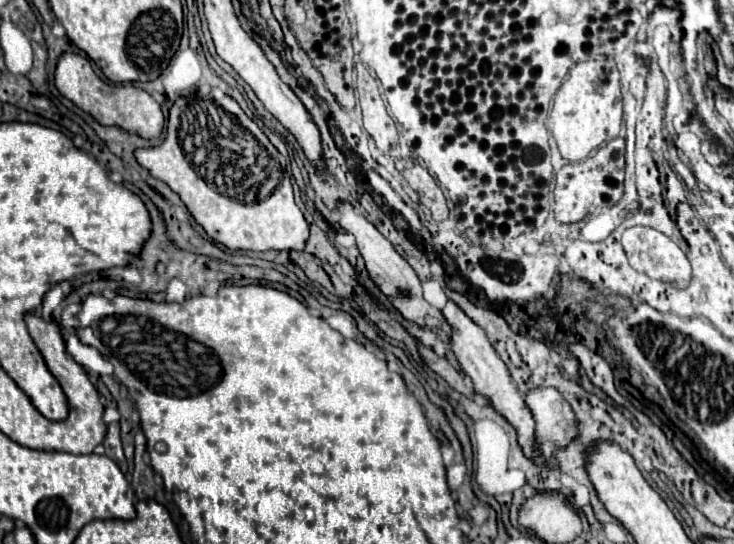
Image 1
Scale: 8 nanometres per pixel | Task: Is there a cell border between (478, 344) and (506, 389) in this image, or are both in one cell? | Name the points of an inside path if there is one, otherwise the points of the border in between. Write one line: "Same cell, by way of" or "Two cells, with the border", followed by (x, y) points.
Same cell, by way of (484, 367)

